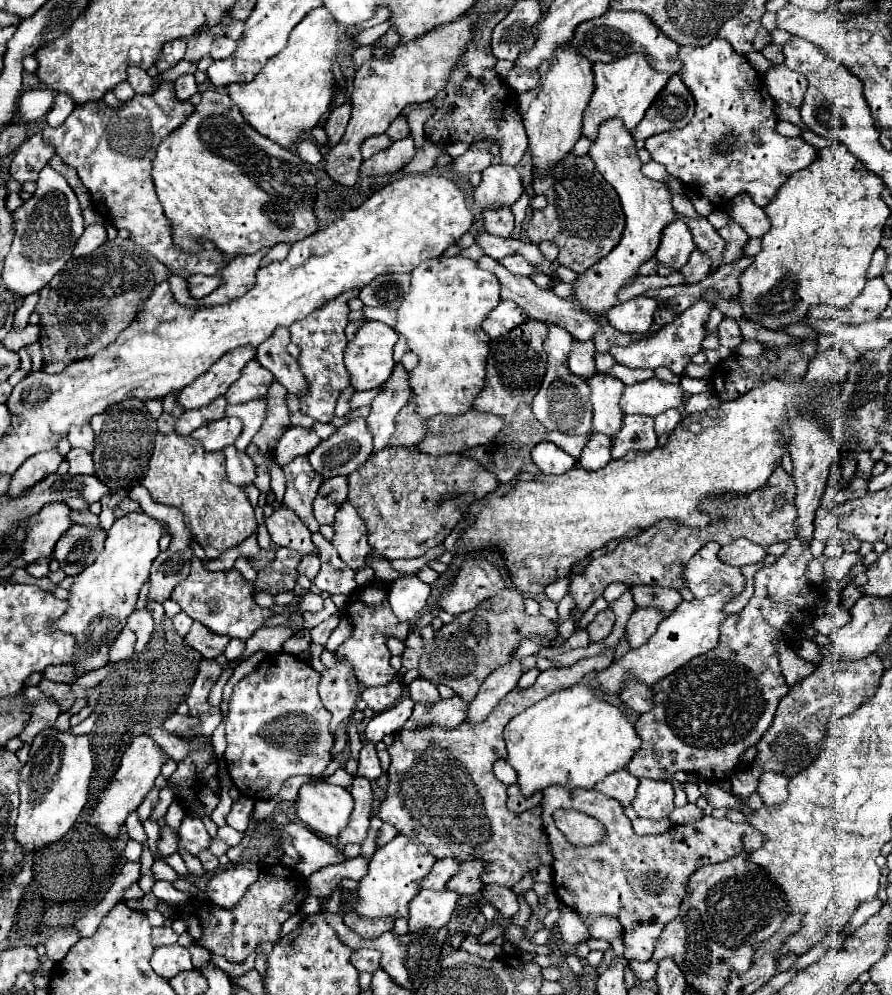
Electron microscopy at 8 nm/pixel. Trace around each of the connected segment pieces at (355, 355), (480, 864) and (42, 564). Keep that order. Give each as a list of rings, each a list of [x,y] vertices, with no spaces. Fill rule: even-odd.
[[[365,321],[357,333],[355,339],[347,345],[345,351],[345,365],[347,371],[351,373],[351,385],[357,391],[367,391],[367,389],[375,389],[381,387],[393,373],[393,345],[397,343],[397,333],[393,331],[393,327],[381,323],[381,321]]]
[[[465,861],[461,865],[461,873],[457,873],[457,877],[453,877],[449,881],[449,889],[457,891],[459,895],[471,895],[471,893],[479,893],[481,891],[481,875],[487,869],[485,861]]]
[[[47,557],[37,559],[33,565],[29,565],[27,573],[29,573],[29,575],[33,575],[33,577],[37,577],[37,579],[45,577],[45,575],[49,573],[49,559],[47,559]]]

